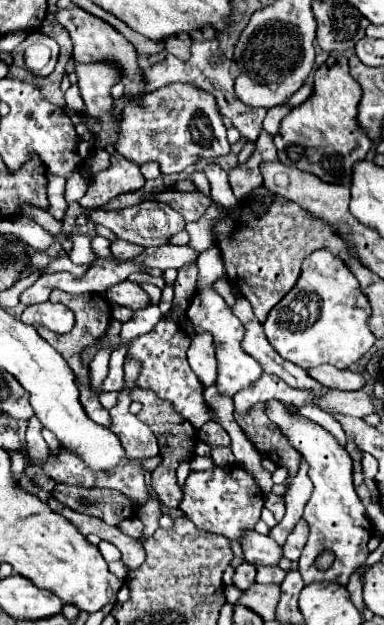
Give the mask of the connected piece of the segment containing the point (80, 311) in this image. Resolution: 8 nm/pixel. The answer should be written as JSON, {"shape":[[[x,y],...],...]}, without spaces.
{"shape":[[[53,291],[53,293],[51,293],[51,301],[53,301],[53,303],[63,303],[63,305],[67,305],[67,307],[75,313],[75,321],[77,321],[77,323],[75,323],[73,331],[69,331],[69,333],[65,333],[65,335],[51,333],[51,331],[47,331],[47,329],[43,329],[43,327],[37,327],[37,329],[43,331],[43,339],[49,341],[49,345],[53,345],[53,349],[57,349],[57,351],[65,357],[67,365],[73,369],[73,373],[75,373],[75,377],[79,379],[79,383],[89,385],[89,367],[81,361],[81,353],[83,353],[89,345],[97,345],[97,341],[101,339],[101,333],[105,333],[105,329],[107,329],[107,325],[109,325],[109,321],[111,321],[111,303],[109,303],[103,295],[99,295],[99,293],[71,295],[71,293],[65,293],[65,291]]]}

